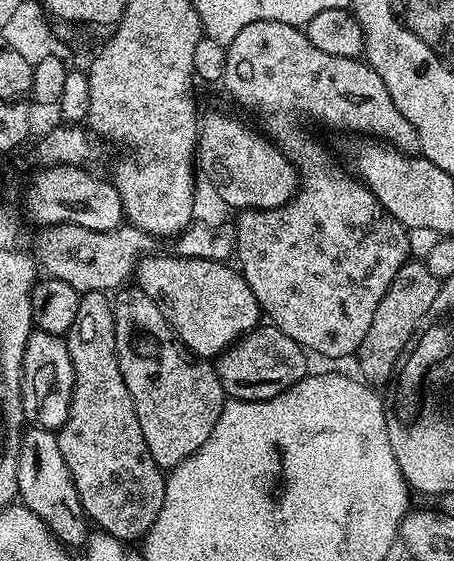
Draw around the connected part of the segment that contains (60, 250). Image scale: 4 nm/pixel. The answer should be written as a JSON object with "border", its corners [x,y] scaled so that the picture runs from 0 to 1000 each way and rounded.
{"border":[[[134,396],[130,403],[99,403],[86,414],[75,444],[86,480],[104,494],[137,499],[178,520],[262,517],[297,490],[308,462],[333,455],[339,446],[335,419],[289,399],[267,399],[242,414],[207,414],[159,396]]]}

